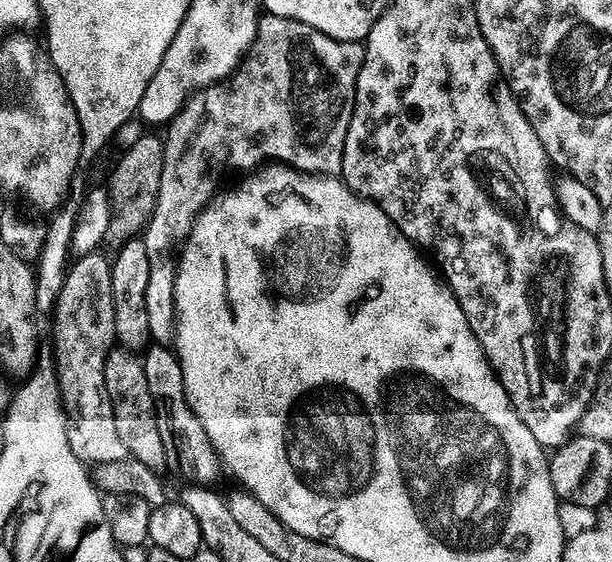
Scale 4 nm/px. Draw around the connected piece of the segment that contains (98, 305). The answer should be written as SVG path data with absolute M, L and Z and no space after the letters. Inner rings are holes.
M96 250L84 256L75 256L70 261L61 294L57 294L53 315L50 317L50 347L55 358L63 413L67 419L69 446L79 461L88 466L128 459L125 442L117 438L117 426L113 426L113 410L105 394L103 358L115 340L115 323L111 261L101 253Z

